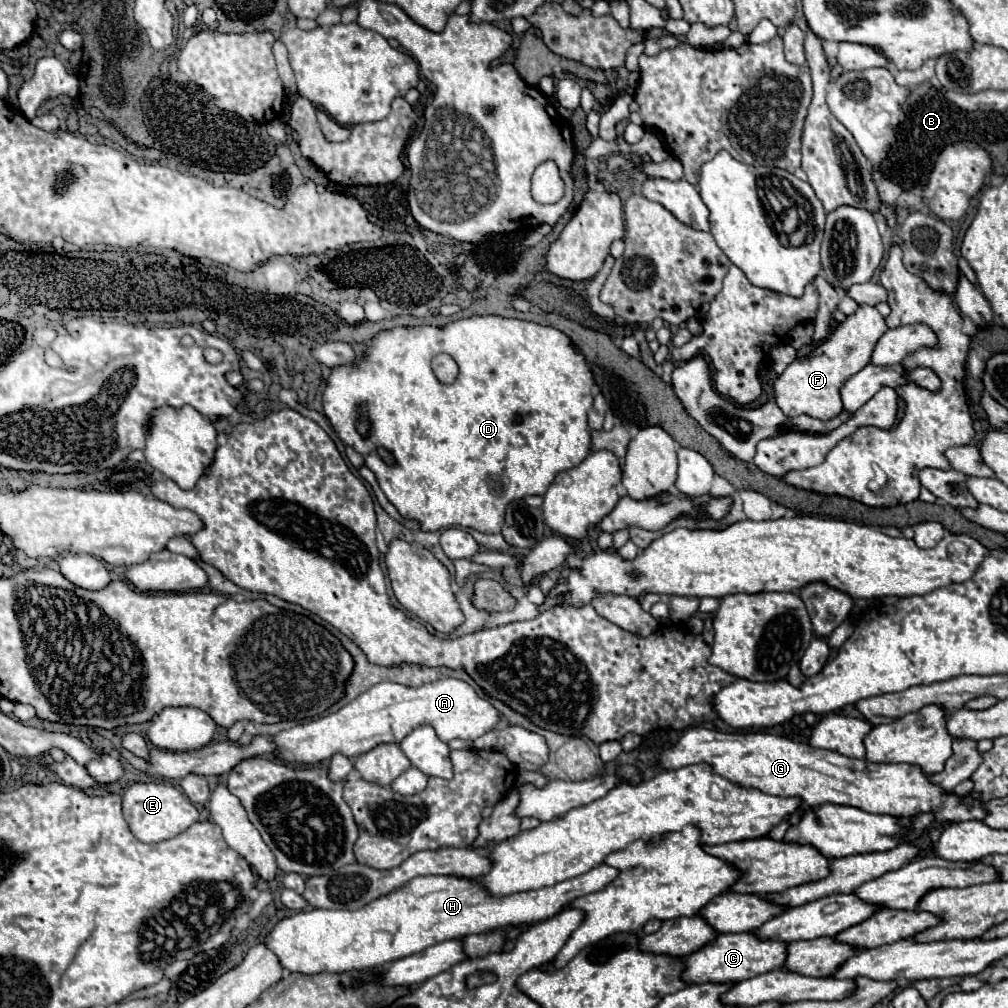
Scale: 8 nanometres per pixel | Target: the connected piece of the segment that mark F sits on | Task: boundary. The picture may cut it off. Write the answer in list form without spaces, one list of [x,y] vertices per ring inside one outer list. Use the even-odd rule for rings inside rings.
[[[860,305],[854,315],[848,315],[844,323],[838,323],[830,337],[826,337],[808,357],[792,361],[782,375],[774,381],[774,401],[786,417],[810,415],[820,421],[828,421],[842,413],[842,401],[838,399],[838,387],[870,363],[870,351],[874,343],[888,331],[884,317],[876,307]]]

